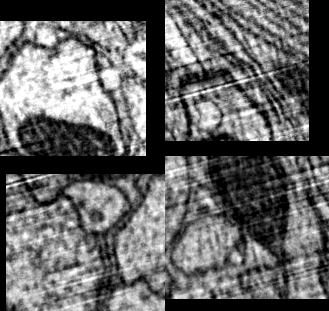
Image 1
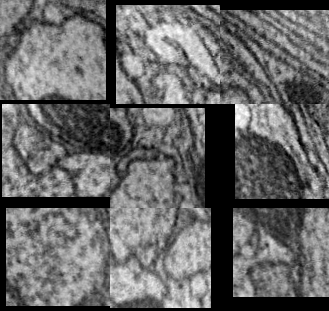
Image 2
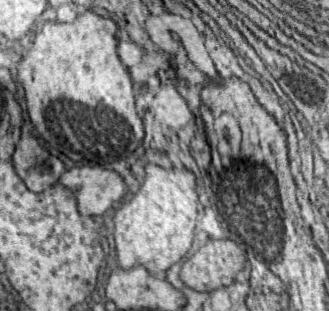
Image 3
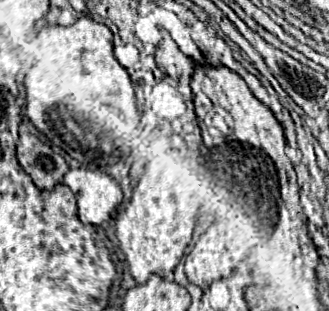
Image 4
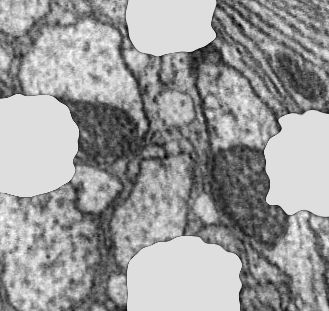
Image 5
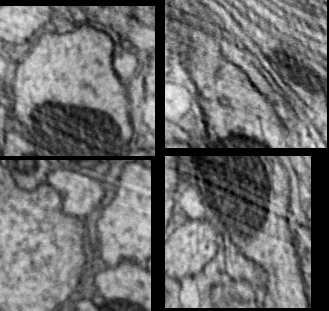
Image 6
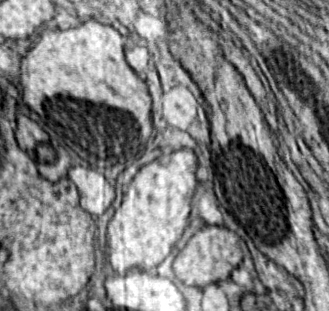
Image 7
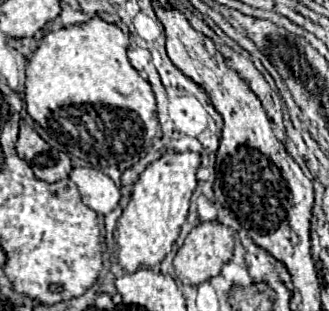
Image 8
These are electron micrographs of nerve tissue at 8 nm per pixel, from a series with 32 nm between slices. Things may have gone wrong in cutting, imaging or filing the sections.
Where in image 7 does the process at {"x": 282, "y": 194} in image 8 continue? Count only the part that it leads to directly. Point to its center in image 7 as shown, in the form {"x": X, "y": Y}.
{"x": 253, "y": 183}

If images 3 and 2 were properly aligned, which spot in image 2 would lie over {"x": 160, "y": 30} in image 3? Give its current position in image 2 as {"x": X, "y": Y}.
{"x": 159, "y": 38}

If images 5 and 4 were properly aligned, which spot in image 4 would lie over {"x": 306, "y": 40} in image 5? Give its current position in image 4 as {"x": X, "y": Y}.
{"x": 303, "y": 45}

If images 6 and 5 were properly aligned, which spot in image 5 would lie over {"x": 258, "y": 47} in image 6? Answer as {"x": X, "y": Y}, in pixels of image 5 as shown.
{"x": 260, "y": 49}

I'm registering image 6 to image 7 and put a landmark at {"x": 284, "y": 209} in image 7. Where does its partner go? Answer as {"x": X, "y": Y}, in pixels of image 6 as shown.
{"x": 266, "y": 196}

